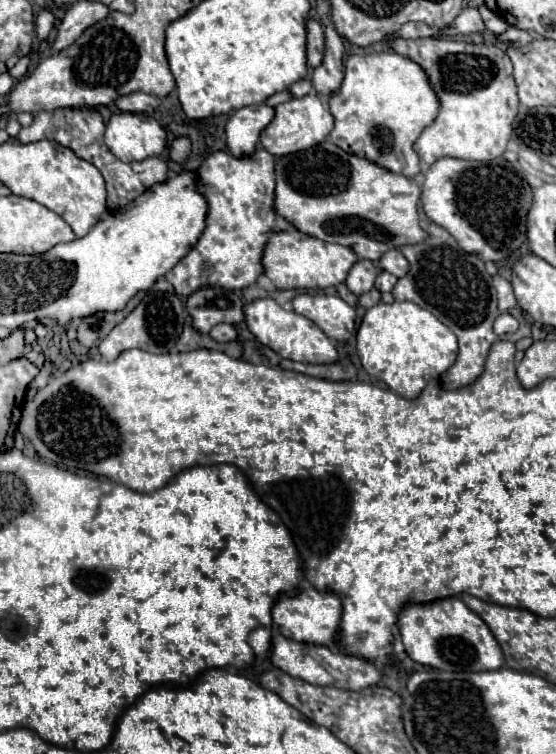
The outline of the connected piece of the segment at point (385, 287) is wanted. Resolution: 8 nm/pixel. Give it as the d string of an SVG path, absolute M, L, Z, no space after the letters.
M380 271L380 275L378 275L374 287L376 287L378 291L382 291L382 293L384 293L384 291L392 291L392 287L396 285L396 281L398 281L398 279L396 279L392 273L388 273L388 271Z

